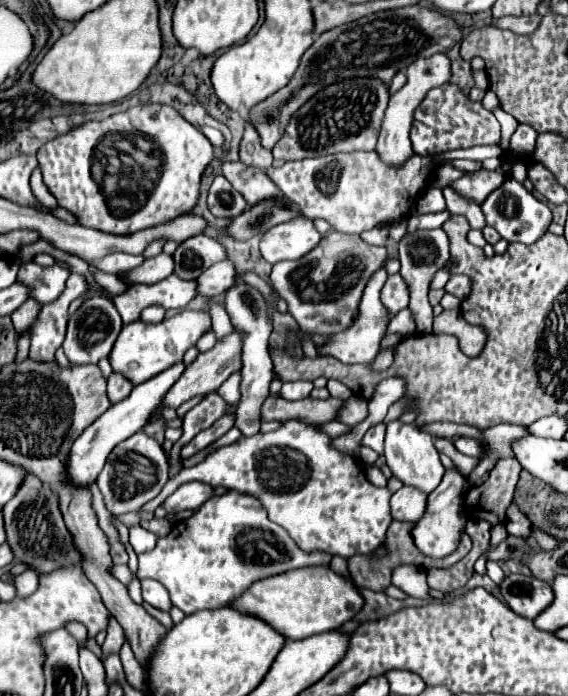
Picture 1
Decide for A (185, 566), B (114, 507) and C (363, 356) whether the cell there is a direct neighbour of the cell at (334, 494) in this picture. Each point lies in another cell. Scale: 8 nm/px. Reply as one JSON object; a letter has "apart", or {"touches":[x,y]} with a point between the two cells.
{"A":{"touches":[278,524]},"B":{"touches":[162,488]},"C":"apart"}

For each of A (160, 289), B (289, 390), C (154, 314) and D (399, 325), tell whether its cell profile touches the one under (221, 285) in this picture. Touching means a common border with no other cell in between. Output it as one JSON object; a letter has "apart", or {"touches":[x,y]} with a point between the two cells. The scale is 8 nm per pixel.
{"A":{"touches":[196,287]},"B":"apart","C":"apart","D":"apart"}

